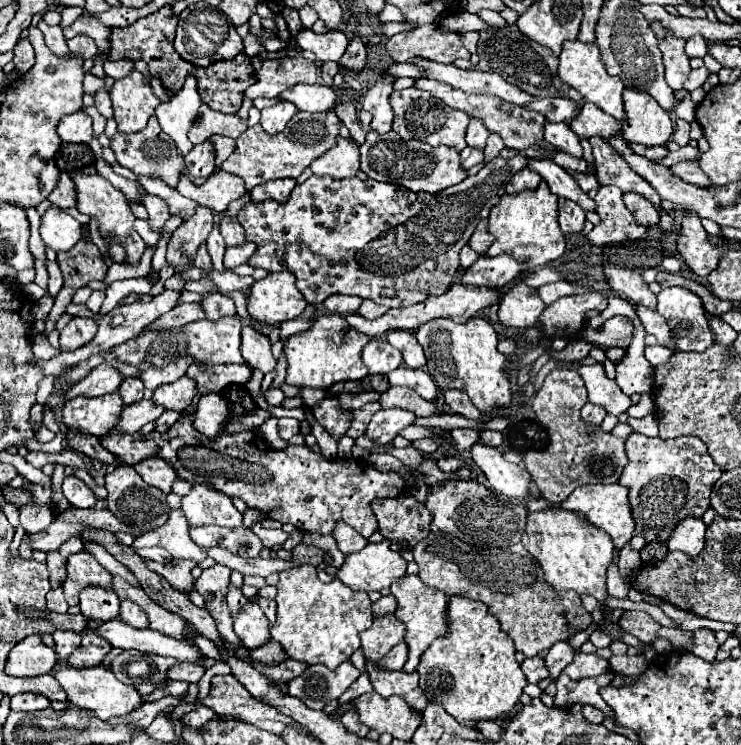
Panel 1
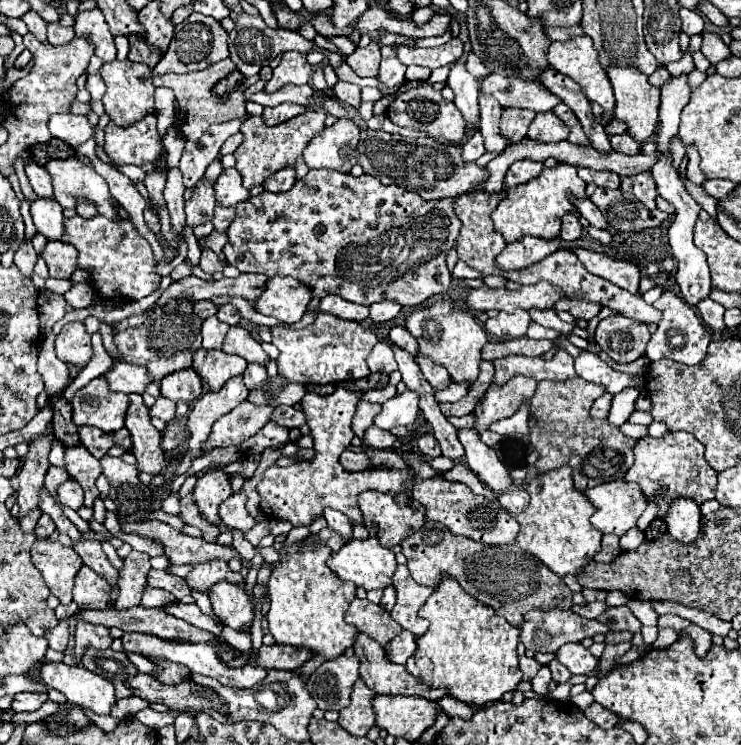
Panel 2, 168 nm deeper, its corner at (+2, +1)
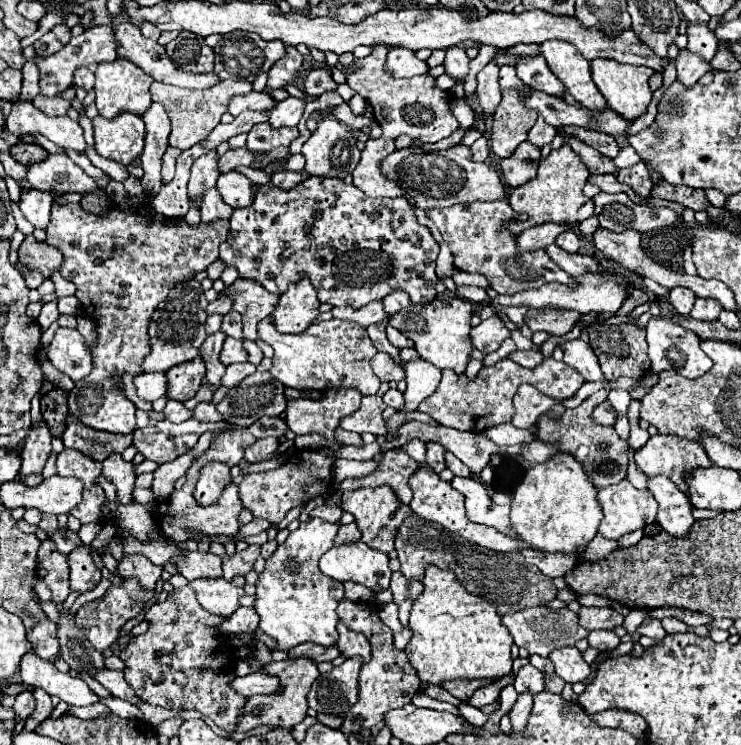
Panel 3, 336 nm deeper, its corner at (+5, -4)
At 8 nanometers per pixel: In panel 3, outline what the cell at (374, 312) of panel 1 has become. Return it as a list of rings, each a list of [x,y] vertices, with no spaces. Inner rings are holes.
[[[397,290],[395,294],[389,294],[387,298],[383,298],[383,306],[385,306],[385,314],[393,316],[399,310],[407,308],[411,304],[411,300],[407,298],[407,294],[403,294],[403,290]]]

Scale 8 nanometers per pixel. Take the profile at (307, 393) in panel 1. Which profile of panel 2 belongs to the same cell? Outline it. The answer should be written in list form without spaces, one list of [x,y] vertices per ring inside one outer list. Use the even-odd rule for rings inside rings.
[[[278,375],[274,379],[268,379],[266,385],[262,385],[262,389],[250,389],[246,401],[254,405],[270,405],[270,407],[296,405],[302,401],[304,393],[306,393],[304,385],[290,383]]]

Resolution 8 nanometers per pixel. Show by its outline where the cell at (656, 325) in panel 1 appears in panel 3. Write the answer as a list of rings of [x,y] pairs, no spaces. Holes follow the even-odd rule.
[[[505,198],[497,202],[471,202],[471,204],[455,204],[449,208],[427,210],[427,216],[439,228],[443,240],[453,252],[455,266],[463,272],[479,272],[489,280],[489,288],[497,294],[515,294],[529,288],[539,288],[549,282],[559,282],[565,286],[579,286],[575,278],[563,272],[545,250],[537,250],[535,254],[517,254],[515,236],[503,228],[513,216],[513,208]]]

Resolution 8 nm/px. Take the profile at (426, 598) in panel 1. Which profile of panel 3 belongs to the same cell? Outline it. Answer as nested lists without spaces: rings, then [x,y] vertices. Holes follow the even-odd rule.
[[[393,572],[389,588],[393,592],[393,602],[399,606],[399,620],[403,622],[403,626],[407,626],[411,606],[415,598],[423,592],[423,584],[419,580],[407,580],[401,572]]]

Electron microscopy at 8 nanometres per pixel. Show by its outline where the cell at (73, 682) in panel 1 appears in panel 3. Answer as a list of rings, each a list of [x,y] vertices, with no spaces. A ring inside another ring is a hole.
[[[33,652],[23,658],[19,674],[25,684],[43,688],[49,696],[59,696],[69,706],[91,706],[99,702],[99,696],[89,690],[85,680],[59,672],[53,662],[41,660]]]

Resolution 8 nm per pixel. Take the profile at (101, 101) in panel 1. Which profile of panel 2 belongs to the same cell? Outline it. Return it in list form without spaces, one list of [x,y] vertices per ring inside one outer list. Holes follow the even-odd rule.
[[[86,73],[86,91],[92,95],[92,99],[96,101],[96,99],[100,99],[102,95],[104,95],[104,89],[106,89],[106,85],[104,85],[104,81],[102,81],[102,77],[96,73],[96,75],[90,75],[90,73]]]

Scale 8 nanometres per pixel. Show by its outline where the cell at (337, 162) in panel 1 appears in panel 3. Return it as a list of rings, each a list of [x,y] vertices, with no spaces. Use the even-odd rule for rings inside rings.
[[[335,118],[319,120],[317,130],[303,144],[305,172],[315,176],[345,178],[357,166],[361,152],[353,132]]]

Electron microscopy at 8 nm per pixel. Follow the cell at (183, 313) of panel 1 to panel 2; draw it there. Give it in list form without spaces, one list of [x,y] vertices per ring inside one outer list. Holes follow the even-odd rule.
[[[200,301],[200,303],[194,305],[194,311],[200,313],[202,319],[208,319],[210,315],[216,315],[218,309],[220,309],[220,305],[216,305],[216,303],[212,303],[212,301]]]

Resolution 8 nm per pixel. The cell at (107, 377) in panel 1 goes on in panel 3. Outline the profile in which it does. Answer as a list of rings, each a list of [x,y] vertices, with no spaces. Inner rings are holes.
[[[143,372],[143,374],[137,374],[133,378],[133,384],[137,388],[137,396],[147,400],[147,402],[153,402],[161,396],[165,396],[165,388],[167,388],[167,378],[163,372]]]

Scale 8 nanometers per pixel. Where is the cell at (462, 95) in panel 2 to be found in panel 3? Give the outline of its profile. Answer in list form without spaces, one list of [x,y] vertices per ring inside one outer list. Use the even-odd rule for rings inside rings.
[[[457,46],[449,48],[443,66],[445,66],[445,74],[451,76],[457,84],[465,82],[465,78],[469,74],[469,58],[463,48],[457,48]]]

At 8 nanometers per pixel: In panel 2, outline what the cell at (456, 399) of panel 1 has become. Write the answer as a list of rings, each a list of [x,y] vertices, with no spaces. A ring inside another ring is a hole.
[[[418,353],[418,355],[416,355],[416,363],[420,365],[420,369],[422,369],[426,381],[428,381],[434,389],[446,389],[446,387],[452,383],[448,371],[446,371],[442,365],[434,363],[430,357]]]

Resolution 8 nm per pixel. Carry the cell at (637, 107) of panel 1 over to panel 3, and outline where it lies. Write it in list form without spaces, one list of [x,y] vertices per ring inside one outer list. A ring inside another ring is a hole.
[[[593,60],[591,62],[591,72],[593,72],[593,82],[601,90],[601,94],[607,100],[607,106],[615,110],[621,118],[625,120],[635,120],[647,112],[647,106],[651,102],[651,88],[647,84],[649,76],[653,74],[651,68],[647,66],[633,66],[633,64],[619,64],[615,60]]]

